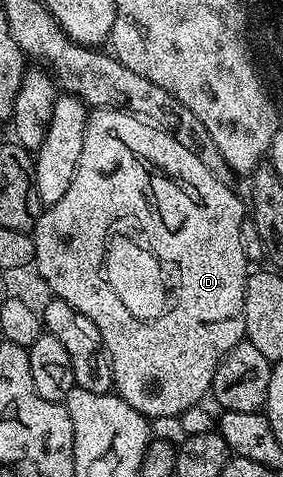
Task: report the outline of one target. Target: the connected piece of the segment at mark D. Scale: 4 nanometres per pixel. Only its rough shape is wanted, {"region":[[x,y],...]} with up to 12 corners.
{"region":[[87,115],[33,267],[151,421],[246,334],[244,200]]}

